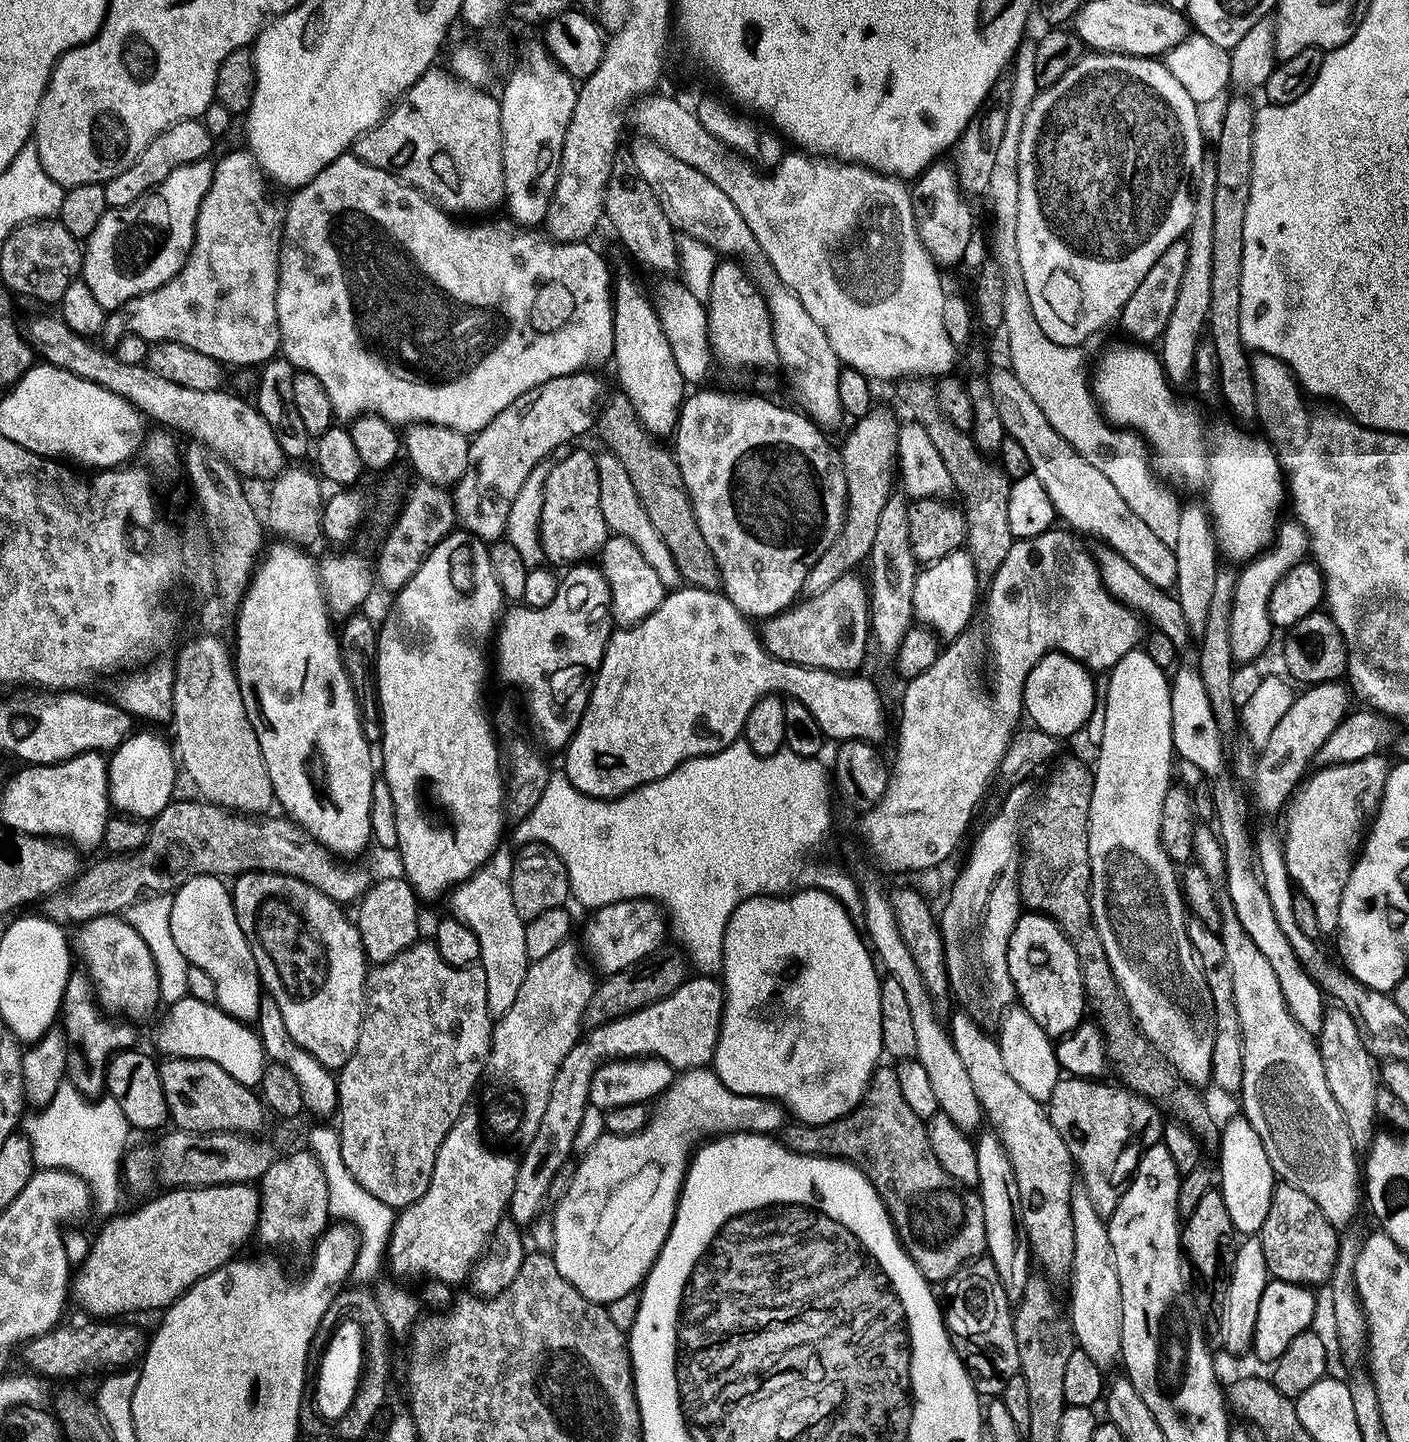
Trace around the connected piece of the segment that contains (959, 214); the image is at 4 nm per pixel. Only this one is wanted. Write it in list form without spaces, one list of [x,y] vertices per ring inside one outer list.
[[[933,162],[915,177],[911,185],[914,222],[924,249],[937,266],[956,264],[968,252],[972,244],[972,231],[976,220],[972,217],[972,208],[964,201],[965,193],[960,186],[957,169],[948,164]]]

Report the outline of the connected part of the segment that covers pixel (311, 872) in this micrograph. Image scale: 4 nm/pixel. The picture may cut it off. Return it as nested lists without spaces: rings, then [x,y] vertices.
[[[173,799],[151,821],[148,830],[148,841],[136,852],[127,854],[108,854],[105,860],[97,862],[93,868],[85,867],[71,885],[52,892],[42,901],[42,915],[48,920],[61,926],[79,926],[95,916],[120,914],[131,909],[137,902],[151,897],[153,894],[166,894],[184,883],[191,876],[219,876],[221,878],[235,878],[245,872],[277,872],[283,876],[293,876],[326,894],[341,906],[355,905],[360,897],[373,883],[371,876],[360,862],[349,862],[332,852],[301,828],[291,819],[264,820],[255,824],[255,819],[235,811],[221,808],[218,804],[210,804],[203,799],[180,800]]]

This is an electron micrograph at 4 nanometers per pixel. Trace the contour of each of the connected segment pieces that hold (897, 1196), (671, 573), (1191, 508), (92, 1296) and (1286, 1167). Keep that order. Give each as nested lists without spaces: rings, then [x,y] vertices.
[[[865,1092],[864,1099],[853,1112],[825,1124],[789,1123],[783,1129],[782,1140],[794,1151],[804,1152],[807,1156],[827,1156],[855,1164],[879,1194],[888,1217],[892,1219],[900,1245],[916,1263],[925,1280],[948,1280],[950,1274],[954,1274],[954,1270],[961,1268],[968,1260],[985,1255],[986,1218],[982,1218],[979,1191],[958,1183],[950,1178],[950,1174],[946,1174],[946,1170],[942,1170],[930,1146],[925,1121],[911,1109],[906,1097],[900,1100],[900,1096],[876,1096],[876,1092],[869,1096]]]
[[[604,454],[604,457],[601,455],[596,465],[600,471],[600,505],[609,529],[617,536],[630,538],[630,542],[634,542],[634,546],[642,550],[642,558],[646,558],[646,562],[654,566],[665,589],[675,589],[681,583],[682,577],[675,564],[674,554],[667,548],[667,543],[647,517],[646,510],[634,490],[634,482],[630,482],[630,474],[626,474],[622,462],[618,462],[618,458],[611,454]]]
[[[1185,503],[1180,509],[1180,515],[1174,521],[1174,527],[1176,527],[1174,551],[1176,554],[1176,565],[1178,566],[1178,574],[1174,581],[1174,595],[1176,601],[1182,606],[1182,614],[1188,619],[1189,633],[1193,637],[1200,638],[1204,635],[1206,620],[1210,614],[1210,598],[1214,595],[1214,578],[1222,566],[1221,561],[1216,561],[1216,556],[1218,557],[1216,534],[1209,513],[1206,511],[1203,503],[1188,505]]]
[[[251,1183],[215,1184],[209,1188],[174,1188],[145,1202],[141,1208],[116,1216],[89,1243],[80,1269],[70,1280],[70,1296],[92,1318],[120,1318],[123,1312],[143,1308],[167,1309],[206,1274],[218,1270],[237,1255],[236,1252],[256,1231],[260,1217],[260,1193]]]
[[[1227,898],[1221,899],[1220,919],[1220,941],[1222,946],[1226,946],[1230,974],[1234,981],[1232,1000],[1236,1003],[1244,1034],[1243,1119],[1248,1120],[1254,1130],[1258,1130],[1262,1146],[1266,1146],[1266,1154],[1272,1163],[1272,1171],[1277,1177],[1283,1183],[1310,1194],[1318,1210],[1326,1214],[1337,1230],[1347,1229],[1344,1227],[1355,1218],[1356,1207],[1362,1204],[1362,1168],[1359,1163],[1356,1165],[1358,1149],[1326,1080],[1317,1041],[1290,1014],[1280,989],[1278,974],[1274,974],[1274,966],[1270,966],[1266,954],[1258,950],[1254,938],[1250,938],[1250,934],[1242,928],[1242,922],[1236,917],[1234,906]]]

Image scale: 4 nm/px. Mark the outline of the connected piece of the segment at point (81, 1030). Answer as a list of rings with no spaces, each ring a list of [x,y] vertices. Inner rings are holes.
[[[84,970],[69,972],[58,1020],[68,1039],[67,1079],[84,1095],[90,1098],[103,1097],[108,1083],[108,1064],[116,1053],[137,1047],[137,1025],[132,1022],[121,1022],[105,1013],[96,1003],[92,980]]]

